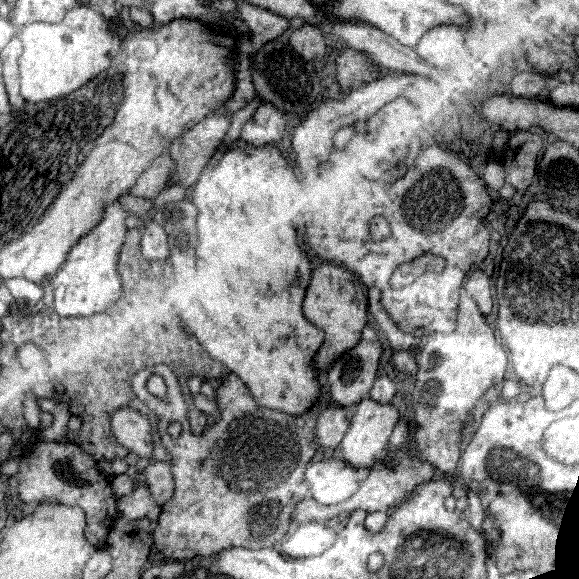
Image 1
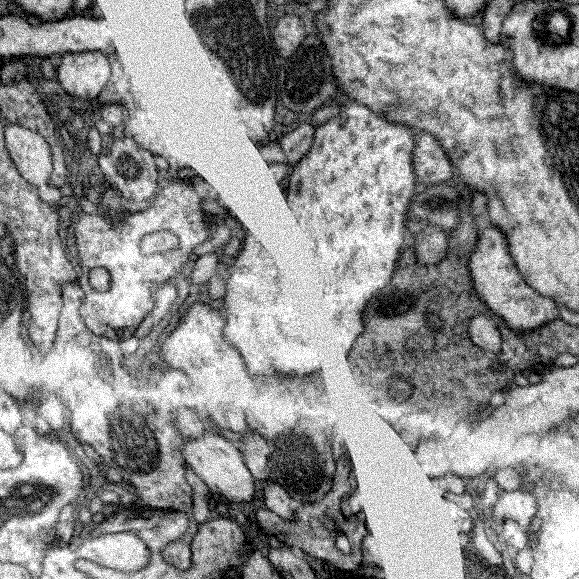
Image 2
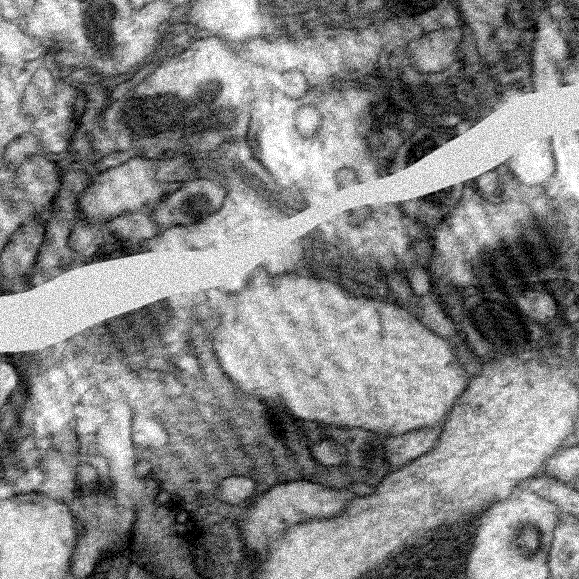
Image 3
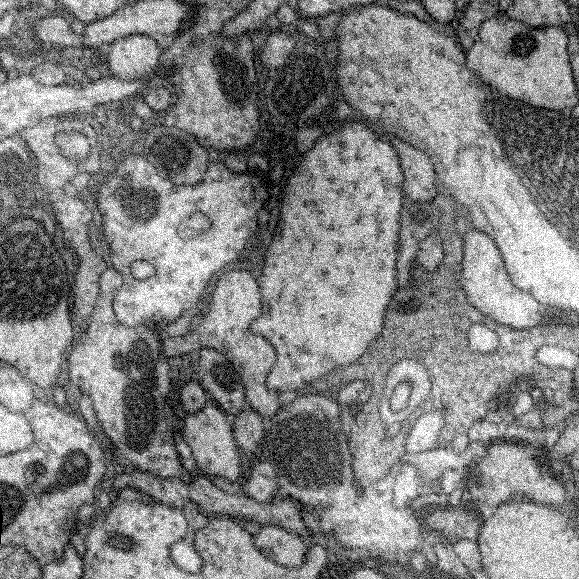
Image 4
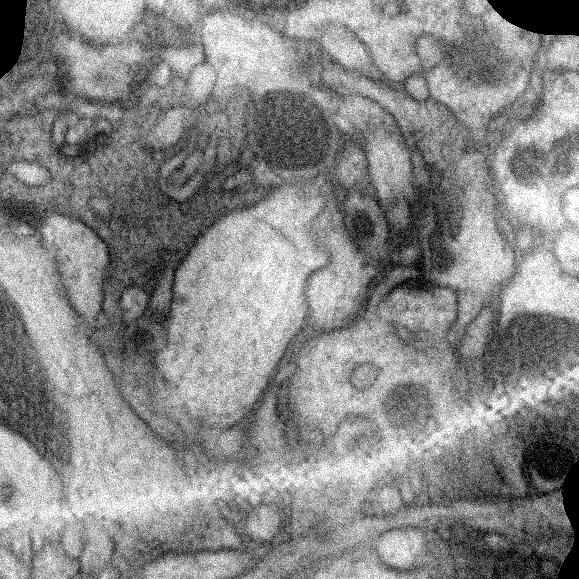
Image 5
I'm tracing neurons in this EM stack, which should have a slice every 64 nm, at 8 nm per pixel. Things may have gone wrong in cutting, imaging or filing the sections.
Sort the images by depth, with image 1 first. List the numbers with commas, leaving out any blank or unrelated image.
1, 5, 4, 3, 2

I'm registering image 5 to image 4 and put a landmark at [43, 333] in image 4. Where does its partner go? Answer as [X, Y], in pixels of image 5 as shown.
[530, 297]

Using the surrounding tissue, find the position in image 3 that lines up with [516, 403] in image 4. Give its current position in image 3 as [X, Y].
[172, 521]

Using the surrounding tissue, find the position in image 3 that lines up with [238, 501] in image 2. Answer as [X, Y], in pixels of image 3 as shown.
[78, 202]

